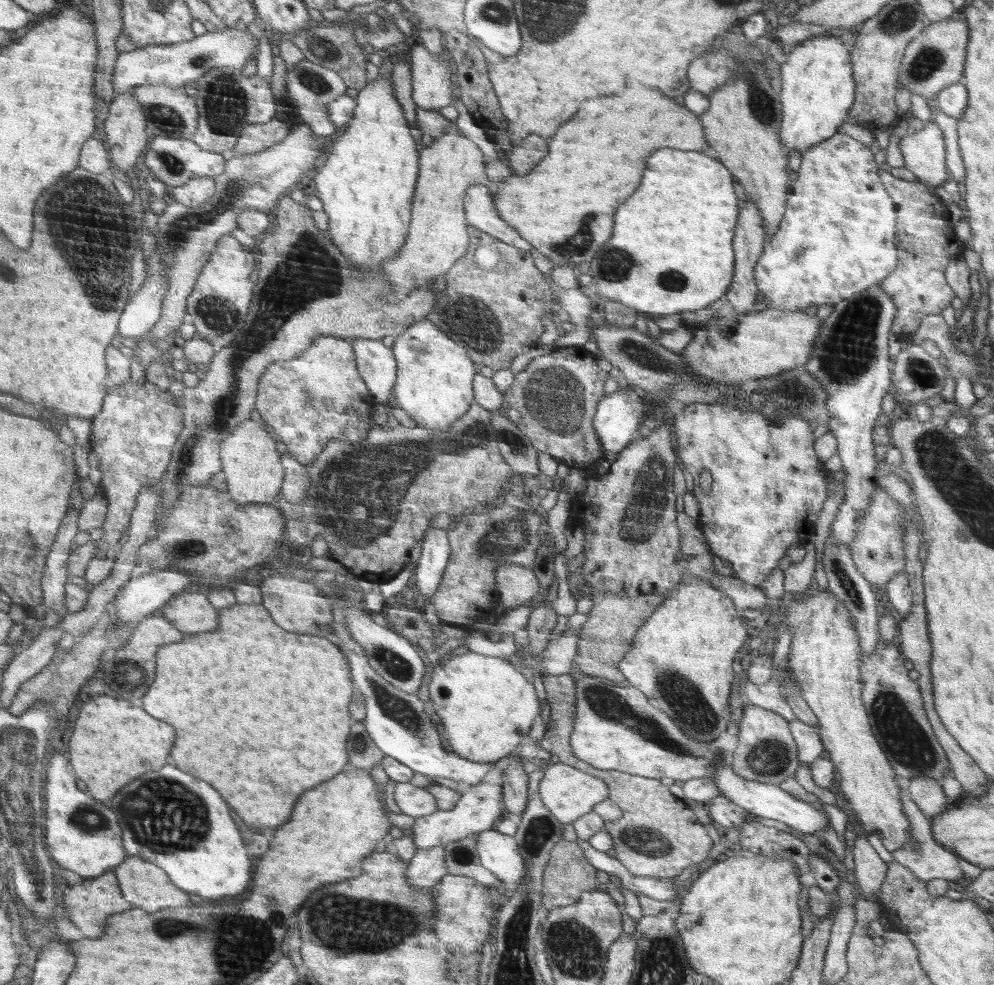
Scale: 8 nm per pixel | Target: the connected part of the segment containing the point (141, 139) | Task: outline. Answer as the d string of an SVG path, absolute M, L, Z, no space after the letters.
M133 92L121 94L110 106L110 117L107 123L107 143L110 146L110 159L112 166L127 174L132 173L132 168L138 164L142 154L146 154L150 147L152 137L148 134L148 118L141 102Z

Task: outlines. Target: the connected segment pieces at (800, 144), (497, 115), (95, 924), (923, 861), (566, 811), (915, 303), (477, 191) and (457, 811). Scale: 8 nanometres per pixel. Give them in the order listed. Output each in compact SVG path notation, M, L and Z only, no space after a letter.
M821 34L815 36L802 44L792 48L787 56L786 62L781 64L782 90L779 92L780 102L782 102L783 118L782 128L780 128L780 139L783 140L783 150L792 152L798 150L800 154L820 142L827 141L828 138L836 135L838 126L849 118L848 110L852 108L854 102L854 67L850 66L850 50L844 48L842 40L834 35Z
M449 30L448 32L442 33L442 42L444 44L444 50L446 50L455 65L456 82L460 84L458 97L462 100L464 106L466 106L474 122L485 130L486 136L491 143L495 144L496 150L503 152L509 151L515 145L515 140L508 132L509 120L501 111L493 84L489 79L487 62L483 52L468 37L468 33L464 30Z
M114 870L104 874L103 877L84 879L83 882L76 883L74 886L65 886L65 888L64 902L67 908L72 908L69 918L86 937L100 938L108 930L108 921L112 916L135 908L133 902L124 896L119 876Z
M907 783L900 785L900 790L903 790L903 806L905 812L907 812L908 820L911 820L911 834L912 839L916 839L916 848L903 848L892 852L892 858L898 864L906 866L912 871L912 874L920 880L920 882L928 882L935 879L942 879L946 881L955 881L963 878L962 869L959 868L958 860L955 855L952 855L949 851L946 851L943 847L940 847L932 833L931 822L924 816L924 813L919 810L918 805L909 797L907 789Z
M555 760L546 766L539 784L539 795L545 808L564 826L574 823L588 812L593 812L599 802L606 800L608 793L610 789L603 779Z
M882 169L880 178L884 178L887 193L892 194L896 206L900 206L900 266L895 266L896 274L892 274L892 278L886 277L881 286L898 306L892 333L916 334L924 317L940 315L954 298L954 292L946 282L945 270L952 258L960 256L962 241L954 236L954 230L948 224L946 204L923 183L896 178Z
M476 184L467 190L466 209L467 221L473 234L478 231L486 232L486 234L490 234L502 242L510 242L512 246L520 247L522 250L533 248L513 226L498 216L488 185Z
M481 783L463 788L460 800L452 810L438 810L415 820L412 826L414 846L418 851L445 847L466 836L491 830L498 816L503 814L502 805L502 789L496 785Z

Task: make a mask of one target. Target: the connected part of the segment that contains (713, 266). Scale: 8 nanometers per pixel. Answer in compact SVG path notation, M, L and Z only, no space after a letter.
M660 150L660 154L652 154L652 162L648 162L648 174L644 174L644 186L640 186L640 190L636 190L636 194L632 194L632 198L628 198L628 202L624 202L624 206L620 206L620 214L616 214L616 238L612 238L612 242L608 240L600 248L600 258L596 258L596 262L590 262L587 274L592 276L593 282L589 292L598 302L615 300L624 306L631 306L639 314L644 314L646 319L706 308L710 302L718 300L720 296L725 296L734 278L735 251L732 238L735 236L738 202L738 196L736 196L734 184L732 184L732 174L720 162L706 156L706 152Z

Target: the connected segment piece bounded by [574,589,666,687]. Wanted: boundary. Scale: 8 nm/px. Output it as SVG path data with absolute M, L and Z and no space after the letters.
M593 590L593 606L587 613L588 620L581 626L578 654L574 658L575 671L580 675L604 677L620 686L628 686L618 664L630 650L632 639L638 628L647 622L655 610L663 604L666 594L652 592L636 597L619 596L613 593L601 593Z

